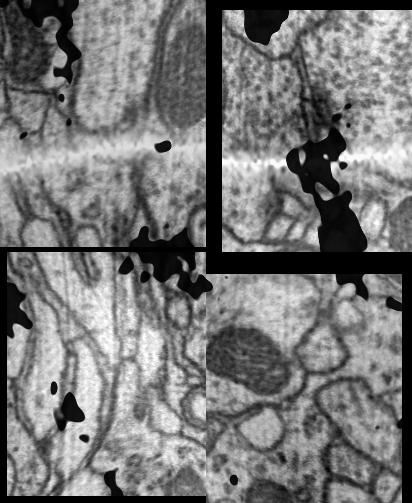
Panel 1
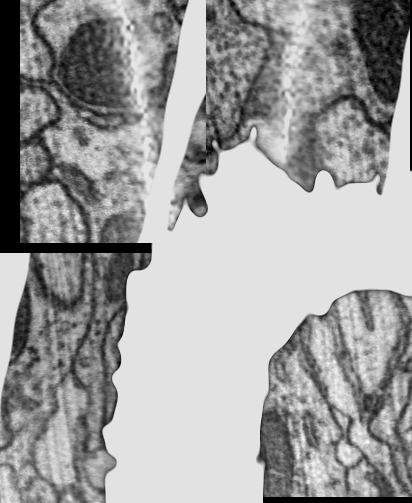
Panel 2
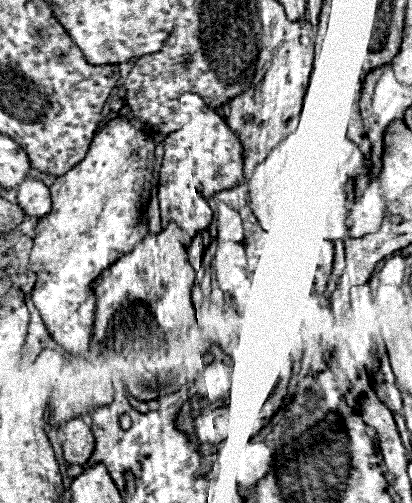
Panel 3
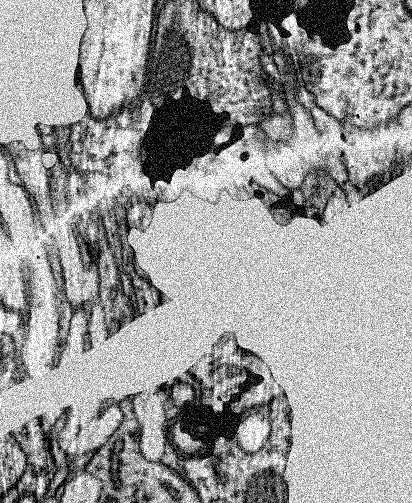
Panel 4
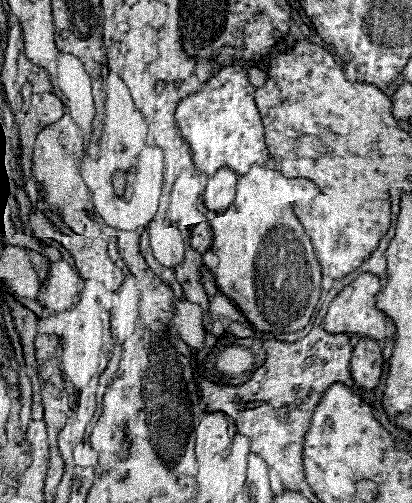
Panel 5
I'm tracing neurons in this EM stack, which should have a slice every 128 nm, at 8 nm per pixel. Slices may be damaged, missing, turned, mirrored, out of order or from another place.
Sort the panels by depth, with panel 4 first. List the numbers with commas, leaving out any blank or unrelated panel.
4, 1, 2, 3, 5

